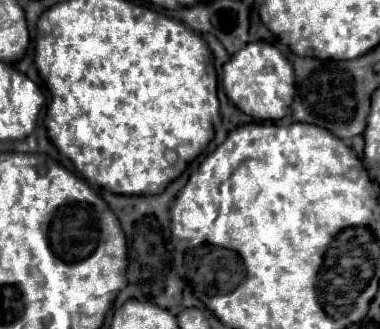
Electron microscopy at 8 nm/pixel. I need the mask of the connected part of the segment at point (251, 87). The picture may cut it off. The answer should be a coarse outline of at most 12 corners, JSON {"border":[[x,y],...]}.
{"border":[[249,42],[223,66],[229,100],[281,120],[295,94],[291,62]]}

